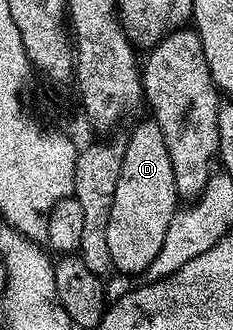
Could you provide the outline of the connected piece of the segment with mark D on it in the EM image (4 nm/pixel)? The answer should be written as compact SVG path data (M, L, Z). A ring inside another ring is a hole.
M151 119L140 121L132 129L132 134L124 141L122 171L118 174L118 188L114 190L114 203L110 207L110 223L106 223L106 243L110 247L112 269L120 275L143 274L158 259L162 243L166 240L166 231L170 219L174 219L178 208L178 194L174 187L174 163L170 163L170 151L162 131Z

